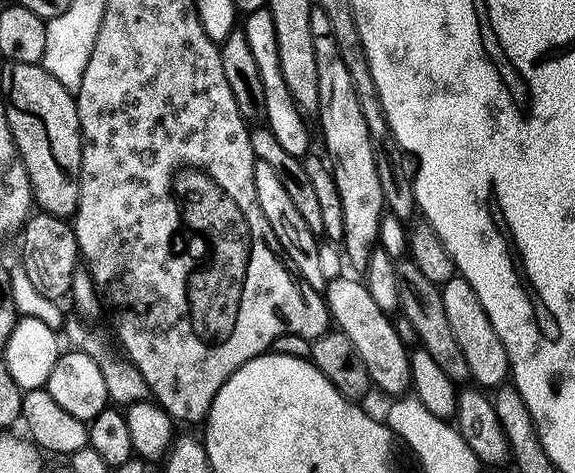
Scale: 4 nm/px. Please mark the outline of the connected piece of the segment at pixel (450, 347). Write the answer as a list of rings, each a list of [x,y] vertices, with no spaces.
[[[402,260],[397,263],[398,267],[398,304],[400,314],[406,317],[408,325],[414,329],[414,334],[419,338],[421,349],[428,352],[428,356],[432,356],[432,360],[436,360],[436,364],[440,364],[440,368],[447,374],[455,384],[462,384],[470,378],[470,369],[468,368],[468,360],[464,360],[464,352],[460,352],[460,344],[456,344],[456,336],[452,336],[452,328],[448,325],[448,316],[444,313],[444,302],[442,300],[442,292],[440,287],[432,280],[427,280],[420,273],[420,268],[416,268],[416,264],[409,260]]]

